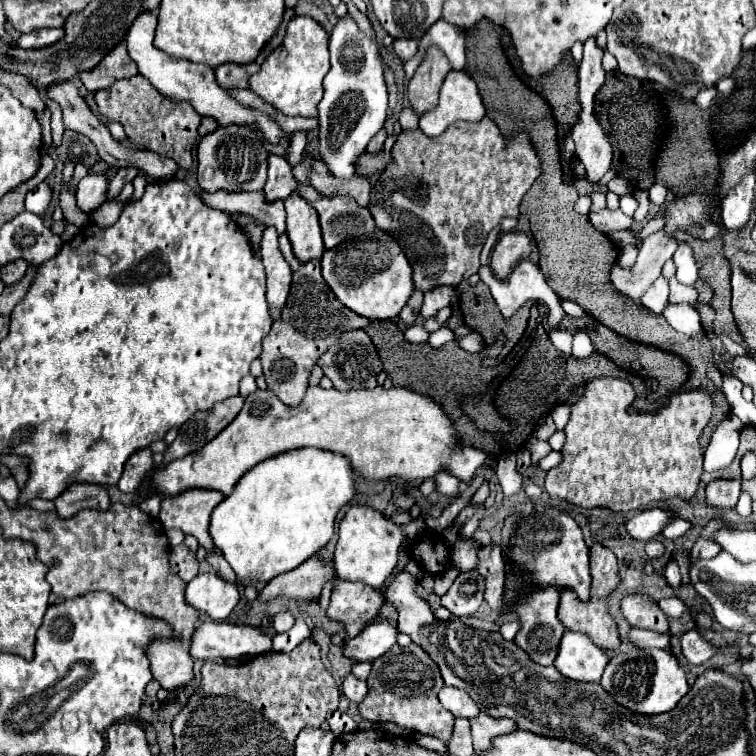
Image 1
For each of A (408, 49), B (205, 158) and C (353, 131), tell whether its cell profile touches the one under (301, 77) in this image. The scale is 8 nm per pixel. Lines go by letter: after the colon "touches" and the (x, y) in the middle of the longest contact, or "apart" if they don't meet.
A: apart
B: apart
C: touches (325, 75)

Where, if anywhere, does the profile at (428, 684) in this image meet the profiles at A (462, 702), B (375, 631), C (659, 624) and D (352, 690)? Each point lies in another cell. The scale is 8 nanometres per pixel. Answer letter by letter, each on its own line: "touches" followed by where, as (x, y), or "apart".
A: touches (441, 703)
B: touches (383, 653)
C: apart
D: touches (366, 694)

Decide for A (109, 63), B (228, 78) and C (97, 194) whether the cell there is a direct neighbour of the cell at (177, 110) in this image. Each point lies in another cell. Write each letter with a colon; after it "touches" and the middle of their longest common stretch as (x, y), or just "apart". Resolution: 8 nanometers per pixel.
A: touches (115, 81)
B: apart
C: apart

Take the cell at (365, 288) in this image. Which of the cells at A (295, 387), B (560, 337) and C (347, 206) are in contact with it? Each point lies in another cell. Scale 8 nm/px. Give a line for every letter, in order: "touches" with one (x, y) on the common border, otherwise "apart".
A: touches (336, 296)
B: apart
C: touches (350, 239)

